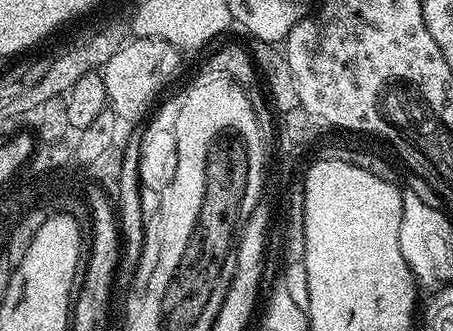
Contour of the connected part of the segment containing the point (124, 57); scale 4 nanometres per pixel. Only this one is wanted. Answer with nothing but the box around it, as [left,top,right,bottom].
[102,39,182,121]

